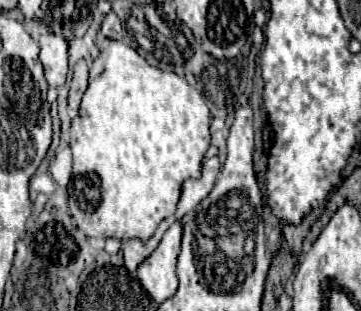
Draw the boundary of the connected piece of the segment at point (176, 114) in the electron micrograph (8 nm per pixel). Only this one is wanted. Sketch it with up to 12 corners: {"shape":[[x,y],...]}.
{"shape":[[111,40],[71,126],[69,208],[149,240],[201,176],[211,112]]}

